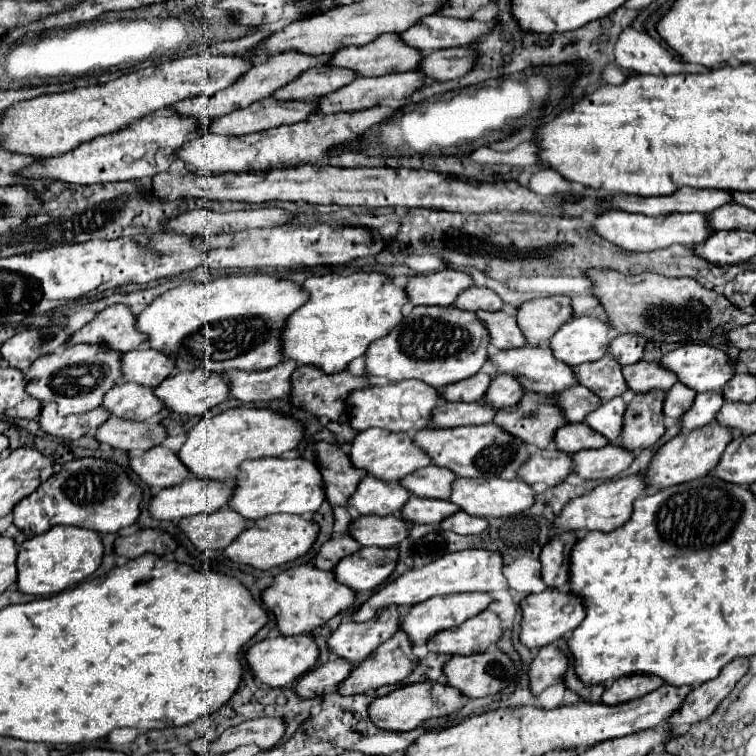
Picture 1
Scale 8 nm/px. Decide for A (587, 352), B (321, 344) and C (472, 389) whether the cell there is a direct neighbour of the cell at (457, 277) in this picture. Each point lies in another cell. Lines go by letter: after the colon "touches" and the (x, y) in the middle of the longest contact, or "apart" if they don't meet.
A: apart
B: touches (406, 294)
C: apart

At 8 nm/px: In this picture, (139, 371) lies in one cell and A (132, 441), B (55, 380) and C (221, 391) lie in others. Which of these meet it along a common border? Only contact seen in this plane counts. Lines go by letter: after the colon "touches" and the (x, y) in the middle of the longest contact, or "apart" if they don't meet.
A: apart
B: touches (120, 368)
C: touches (165, 378)

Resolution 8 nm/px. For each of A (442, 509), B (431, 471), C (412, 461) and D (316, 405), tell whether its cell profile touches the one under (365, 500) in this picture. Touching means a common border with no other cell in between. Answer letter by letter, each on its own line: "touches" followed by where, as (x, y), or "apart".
A: touches (404, 504)
B: touches (404, 487)
C: touches (382, 480)
D: apart

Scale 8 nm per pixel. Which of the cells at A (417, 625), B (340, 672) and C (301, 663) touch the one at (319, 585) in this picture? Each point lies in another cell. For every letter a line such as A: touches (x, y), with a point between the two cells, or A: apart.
A: apart
B: apart
C: touches (292, 635)

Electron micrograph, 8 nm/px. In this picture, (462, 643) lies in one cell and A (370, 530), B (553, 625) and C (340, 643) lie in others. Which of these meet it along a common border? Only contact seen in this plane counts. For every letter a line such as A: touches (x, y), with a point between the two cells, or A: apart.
A: apart
B: apart
C: apart

